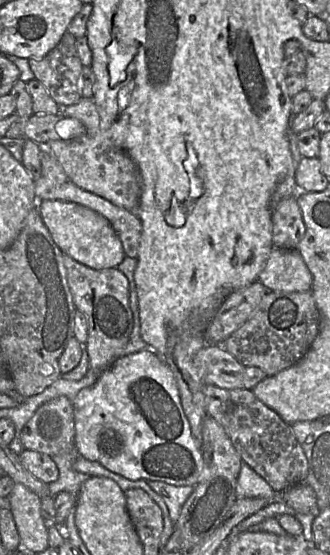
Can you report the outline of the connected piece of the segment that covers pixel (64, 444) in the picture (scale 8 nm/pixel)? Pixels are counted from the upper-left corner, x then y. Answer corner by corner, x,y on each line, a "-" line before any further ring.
58,396
41,405
21,430
24,449
53,458
75,453
75,419
72,402

